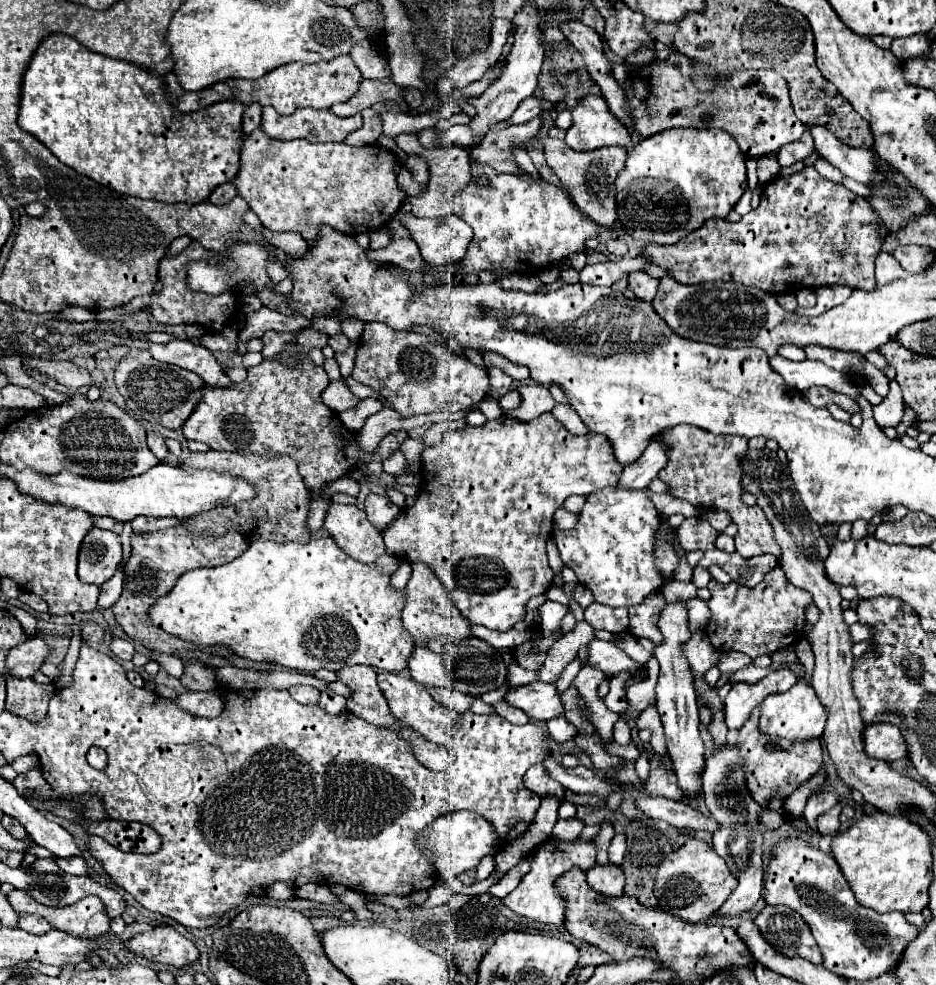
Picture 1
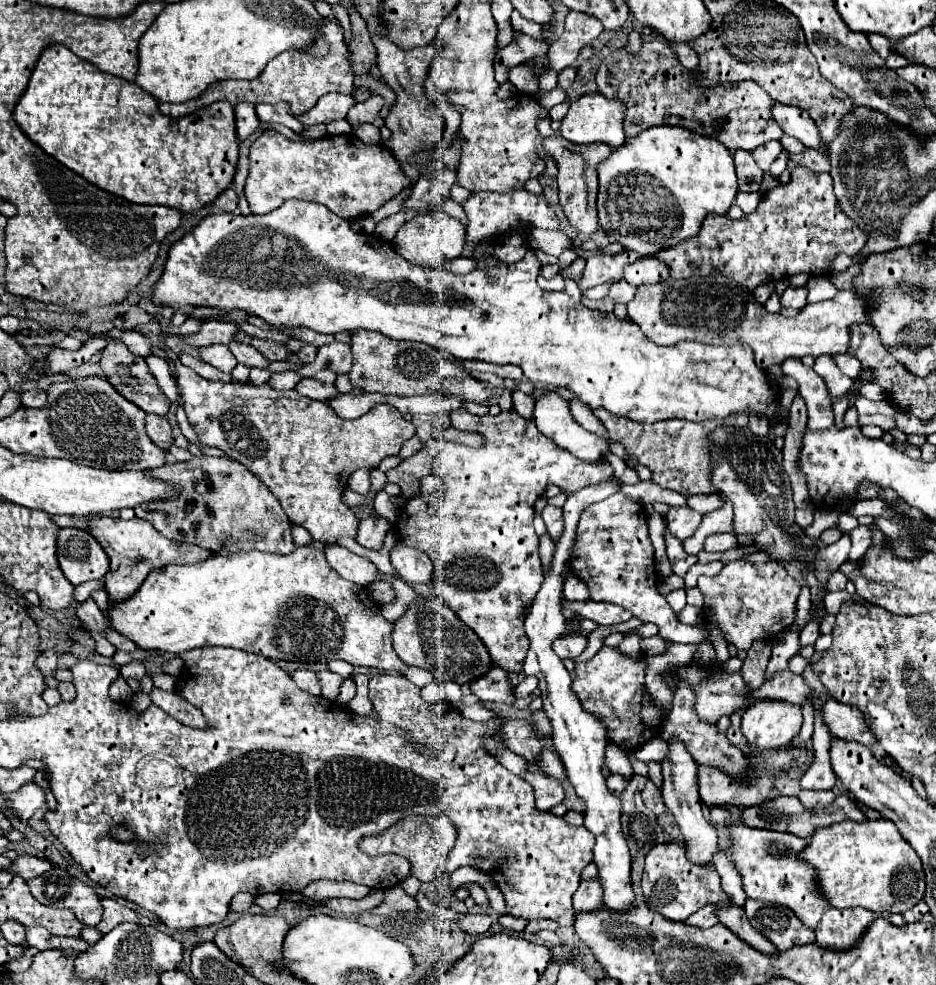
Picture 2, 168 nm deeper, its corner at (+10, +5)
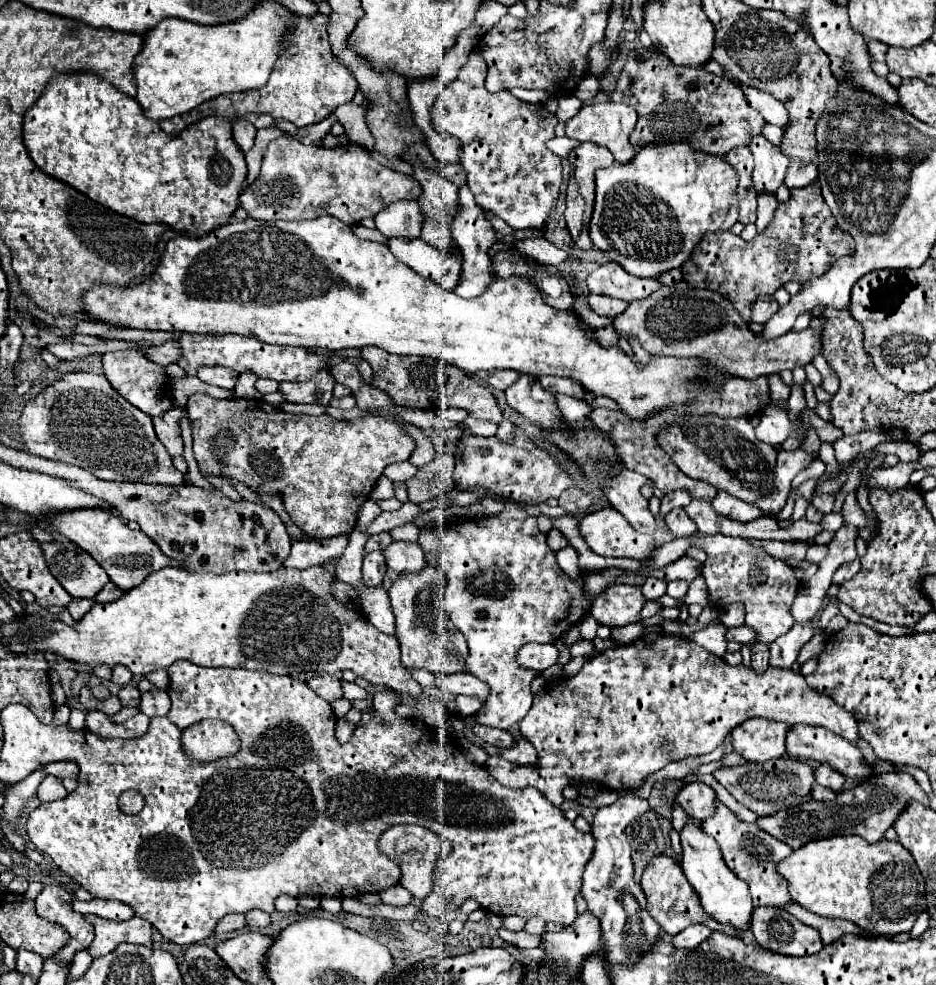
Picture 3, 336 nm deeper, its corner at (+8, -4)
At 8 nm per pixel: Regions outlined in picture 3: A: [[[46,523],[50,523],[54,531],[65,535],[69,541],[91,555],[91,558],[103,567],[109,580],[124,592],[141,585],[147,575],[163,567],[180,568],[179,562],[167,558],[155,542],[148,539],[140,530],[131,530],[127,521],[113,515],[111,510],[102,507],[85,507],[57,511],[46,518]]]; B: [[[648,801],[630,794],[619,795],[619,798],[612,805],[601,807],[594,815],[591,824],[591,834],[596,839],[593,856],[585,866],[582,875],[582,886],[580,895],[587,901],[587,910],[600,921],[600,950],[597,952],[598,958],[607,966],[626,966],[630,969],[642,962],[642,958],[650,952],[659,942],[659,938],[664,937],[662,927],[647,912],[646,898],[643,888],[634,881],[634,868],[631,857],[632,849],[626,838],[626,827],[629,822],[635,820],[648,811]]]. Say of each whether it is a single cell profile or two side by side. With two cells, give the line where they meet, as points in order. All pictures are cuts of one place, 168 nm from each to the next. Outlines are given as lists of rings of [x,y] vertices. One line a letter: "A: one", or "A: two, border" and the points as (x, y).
A: one
B: one

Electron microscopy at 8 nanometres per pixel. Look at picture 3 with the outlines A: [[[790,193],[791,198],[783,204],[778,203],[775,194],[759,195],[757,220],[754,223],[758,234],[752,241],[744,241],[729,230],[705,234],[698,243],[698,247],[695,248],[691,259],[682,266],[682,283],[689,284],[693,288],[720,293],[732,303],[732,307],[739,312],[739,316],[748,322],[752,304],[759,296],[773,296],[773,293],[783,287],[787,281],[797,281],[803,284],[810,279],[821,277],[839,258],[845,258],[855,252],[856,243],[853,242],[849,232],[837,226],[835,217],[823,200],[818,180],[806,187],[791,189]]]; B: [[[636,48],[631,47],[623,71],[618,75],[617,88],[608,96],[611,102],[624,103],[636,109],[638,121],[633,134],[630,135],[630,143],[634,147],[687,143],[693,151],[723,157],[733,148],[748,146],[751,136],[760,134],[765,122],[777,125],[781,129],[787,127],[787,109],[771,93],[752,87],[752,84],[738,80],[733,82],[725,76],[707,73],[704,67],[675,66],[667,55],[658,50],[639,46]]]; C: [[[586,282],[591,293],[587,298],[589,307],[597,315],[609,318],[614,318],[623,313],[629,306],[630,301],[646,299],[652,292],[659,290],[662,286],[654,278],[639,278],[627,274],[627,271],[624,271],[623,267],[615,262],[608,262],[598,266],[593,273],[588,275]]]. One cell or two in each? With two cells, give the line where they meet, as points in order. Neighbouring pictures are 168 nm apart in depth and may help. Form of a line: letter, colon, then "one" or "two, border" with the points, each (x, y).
A: two, border (779, 204), (768, 224), (758, 233)
B: two, border (733, 82), (742, 92), (746, 102), (765, 121)
C: two, border (591, 294), (612, 296), (628, 302)

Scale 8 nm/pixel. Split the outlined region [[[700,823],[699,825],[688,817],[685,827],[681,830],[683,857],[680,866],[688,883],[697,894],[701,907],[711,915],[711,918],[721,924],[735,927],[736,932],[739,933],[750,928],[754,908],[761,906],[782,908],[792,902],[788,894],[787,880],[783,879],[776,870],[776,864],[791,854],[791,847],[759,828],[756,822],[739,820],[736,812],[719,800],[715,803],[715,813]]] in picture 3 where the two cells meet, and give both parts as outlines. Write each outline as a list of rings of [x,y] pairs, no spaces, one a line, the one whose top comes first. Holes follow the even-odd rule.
[[[719,800],[715,803],[715,813],[700,823],[700,830],[710,835],[719,845],[725,865],[736,877],[749,885],[754,908],[761,906],[782,908],[792,902],[788,894],[787,880],[776,870],[776,864],[791,854],[791,847],[759,828],[756,822],[739,820],[736,812]]]
[[[691,817],[687,818],[680,838],[683,851],[681,870],[697,894],[703,910],[711,915],[711,918],[716,919],[716,922],[735,927],[738,933],[747,931],[750,928],[754,911],[749,885],[736,877],[735,873],[725,865],[715,839],[704,834],[704,831],[700,830],[700,825],[695,823]]]

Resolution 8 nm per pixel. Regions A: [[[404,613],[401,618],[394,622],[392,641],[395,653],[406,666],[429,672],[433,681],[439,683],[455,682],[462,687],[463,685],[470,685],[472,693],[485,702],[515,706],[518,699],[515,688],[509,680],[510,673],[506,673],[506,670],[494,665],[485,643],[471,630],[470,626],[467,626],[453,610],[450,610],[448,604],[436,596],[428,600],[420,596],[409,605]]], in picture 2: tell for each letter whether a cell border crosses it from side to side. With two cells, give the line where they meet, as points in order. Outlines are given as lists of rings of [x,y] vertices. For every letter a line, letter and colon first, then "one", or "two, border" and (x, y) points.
A: two, border (494, 665), (487, 673), (475, 679), (470, 685)

